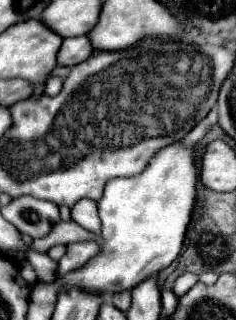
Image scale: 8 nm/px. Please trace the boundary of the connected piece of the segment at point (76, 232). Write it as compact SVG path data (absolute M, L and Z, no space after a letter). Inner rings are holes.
M61 221L57 223L45 237L39 237L39 239L31 239L31 247L35 251L41 251L41 253L47 253L53 245L67 245L67 243L73 243L77 239L97 239L97 235L85 231L83 227L79 227L75 221Z

